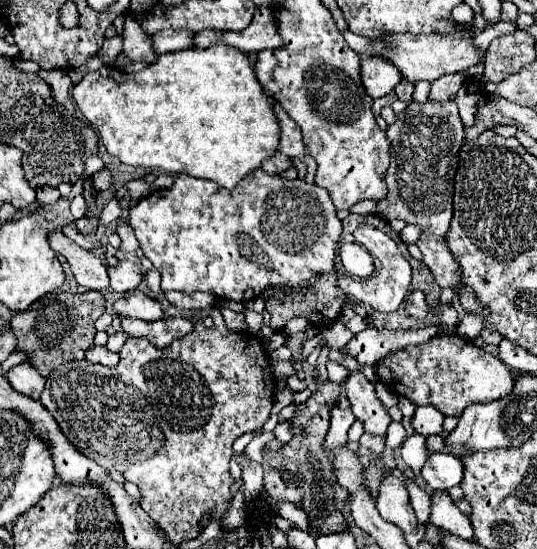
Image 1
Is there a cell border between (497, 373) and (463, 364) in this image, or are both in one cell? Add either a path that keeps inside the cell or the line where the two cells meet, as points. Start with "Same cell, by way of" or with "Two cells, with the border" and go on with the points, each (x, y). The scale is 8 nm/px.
Same cell, by way of (480, 371)

